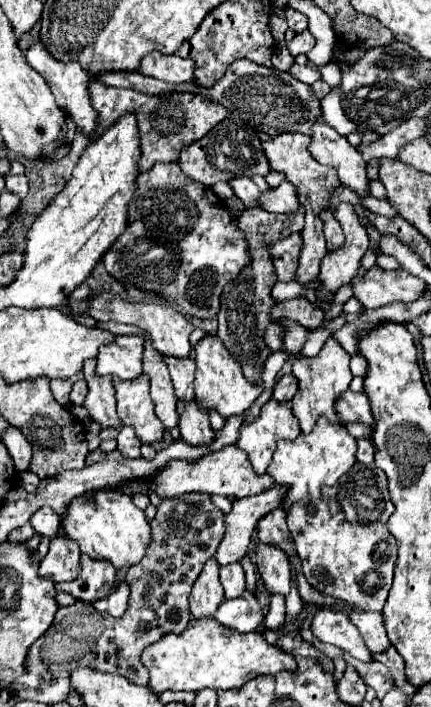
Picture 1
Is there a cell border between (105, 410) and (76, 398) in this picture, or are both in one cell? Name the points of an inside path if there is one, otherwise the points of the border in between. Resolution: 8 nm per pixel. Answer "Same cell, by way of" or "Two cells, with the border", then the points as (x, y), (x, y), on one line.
Two cells, with the border (82, 377), (86, 380), (86, 383), (88, 384), (88, 394), (83, 405)

